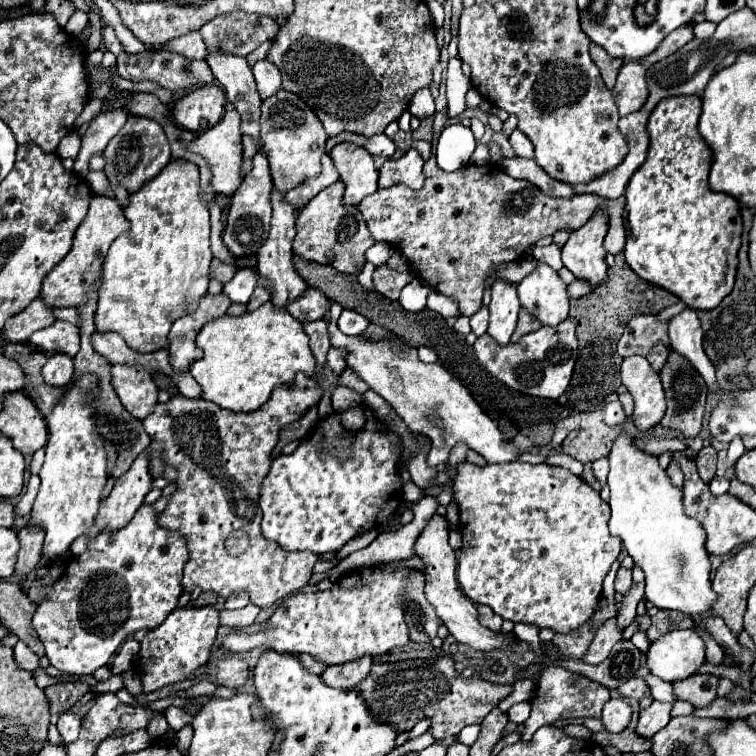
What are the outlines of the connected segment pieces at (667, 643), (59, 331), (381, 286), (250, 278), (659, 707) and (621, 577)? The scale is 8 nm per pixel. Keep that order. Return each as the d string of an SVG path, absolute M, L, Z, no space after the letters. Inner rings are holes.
M693 629L671 631L653 641L647 651L649 671L669 683L693 675L703 661L705 645Z
M55 321L53 325L35 331L29 341L41 351L59 351L75 357L79 351L79 327L69 321Z
M377 265L373 273L375 291L379 291L387 299L399 299L399 291L413 279L413 273L399 273L389 269L387 265Z
M243 267L235 273L235 277L223 285L223 291L229 295L233 303L247 303L253 289L257 287L257 273L253 267Z
M653 701L647 709L643 709L639 713L639 721L637 721L637 735L651 739L657 731L661 731L669 723L671 707L673 707L671 703Z
M619 567L617 571L617 579L615 579L615 591L625 595L625 591L629 591L629 587L633 585L633 579L631 579L631 571L625 569L625 567Z

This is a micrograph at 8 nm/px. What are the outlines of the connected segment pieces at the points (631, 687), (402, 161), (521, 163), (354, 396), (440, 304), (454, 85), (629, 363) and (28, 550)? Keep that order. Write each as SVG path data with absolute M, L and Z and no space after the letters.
M633 677L633 679L629 679L625 685L621 685L621 687L619 687L619 693L621 693L623 697L643 699L643 697L651 695L651 689L649 689L649 685L647 685L643 679Z
M409 149L399 159L387 159L379 169L379 187L393 187L397 183L403 183L411 189L421 189L425 183L421 167L423 157L415 149Z
M513 157L513 159L503 159L501 169L515 177L515 179L525 179L529 183L533 183L535 187L539 187L543 193L551 195L551 197L573 197L573 187L567 183L561 183L557 179L551 179L533 159L523 159L523 157Z
M337 387L333 391L333 399L331 399L331 405L335 407L335 411L341 411L341 409L347 409L347 407L353 407L353 403L359 403L361 401L361 395L347 389L347 387Z
M431 291L431 293L429 293L429 297L427 297L427 307L429 307L431 311L439 313L441 317L451 317L451 315L457 317L457 315L461 315L457 303L455 303L453 299L437 293L437 291Z
M449 59L447 67L447 115L455 117L465 109L465 95L471 83L461 71L461 59Z
M641 355L625 357L621 363L623 385L635 399L633 423L641 433L655 427L665 415L665 393L659 375Z
M25 525L19 531L19 541L21 549L17 555L17 565L15 565L15 575L23 581L27 575L33 571L33 567L41 559L41 547L43 547L43 531L37 531L31 525Z

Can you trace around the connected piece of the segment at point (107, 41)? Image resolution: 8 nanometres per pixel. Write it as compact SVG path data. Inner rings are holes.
M106 26L105 31L103 31L103 45L105 45L105 49L111 51L113 55L123 53L123 45L119 43L119 39L117 39L115 31L113 31L111 26Z

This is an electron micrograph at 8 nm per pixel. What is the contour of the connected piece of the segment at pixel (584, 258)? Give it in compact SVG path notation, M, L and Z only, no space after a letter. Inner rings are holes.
M595 213L581 229L573 231L563 245L563 265L581 281L587 281L593 291L607 281L607 263L603 239L607 235L607 215Z

